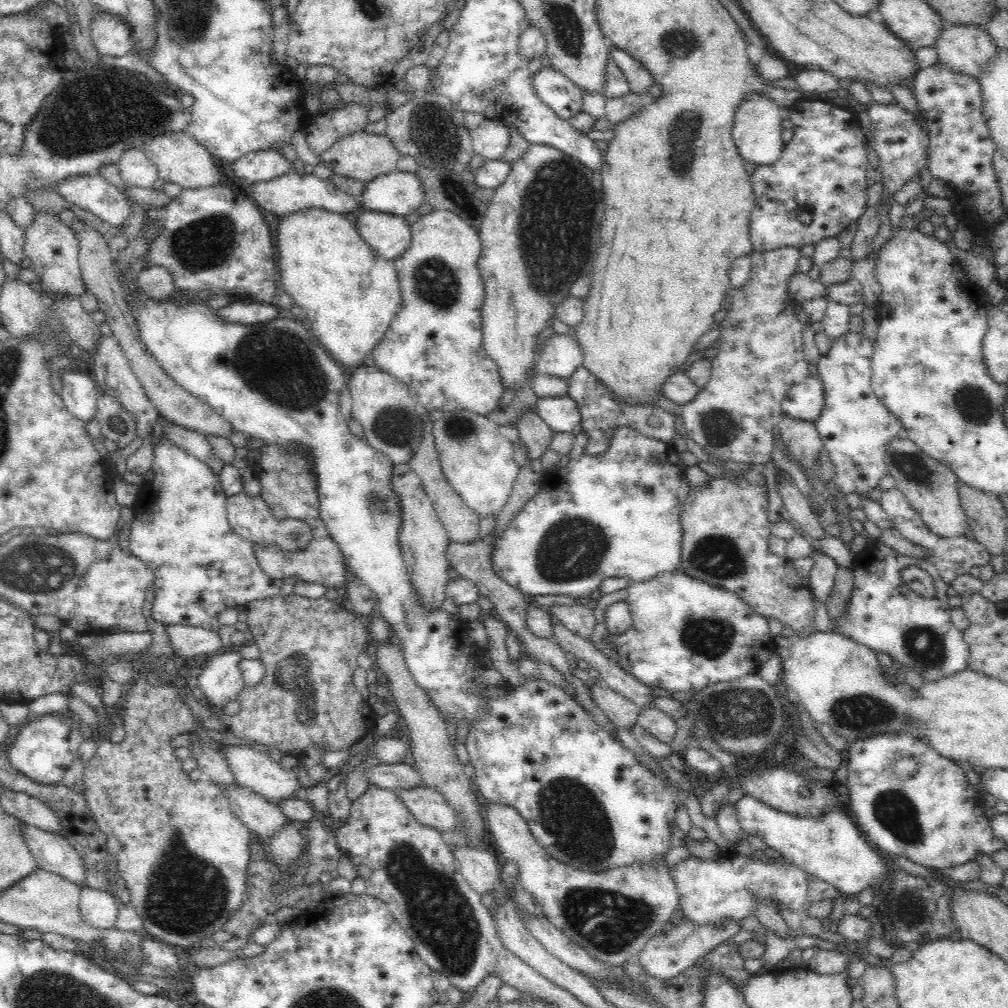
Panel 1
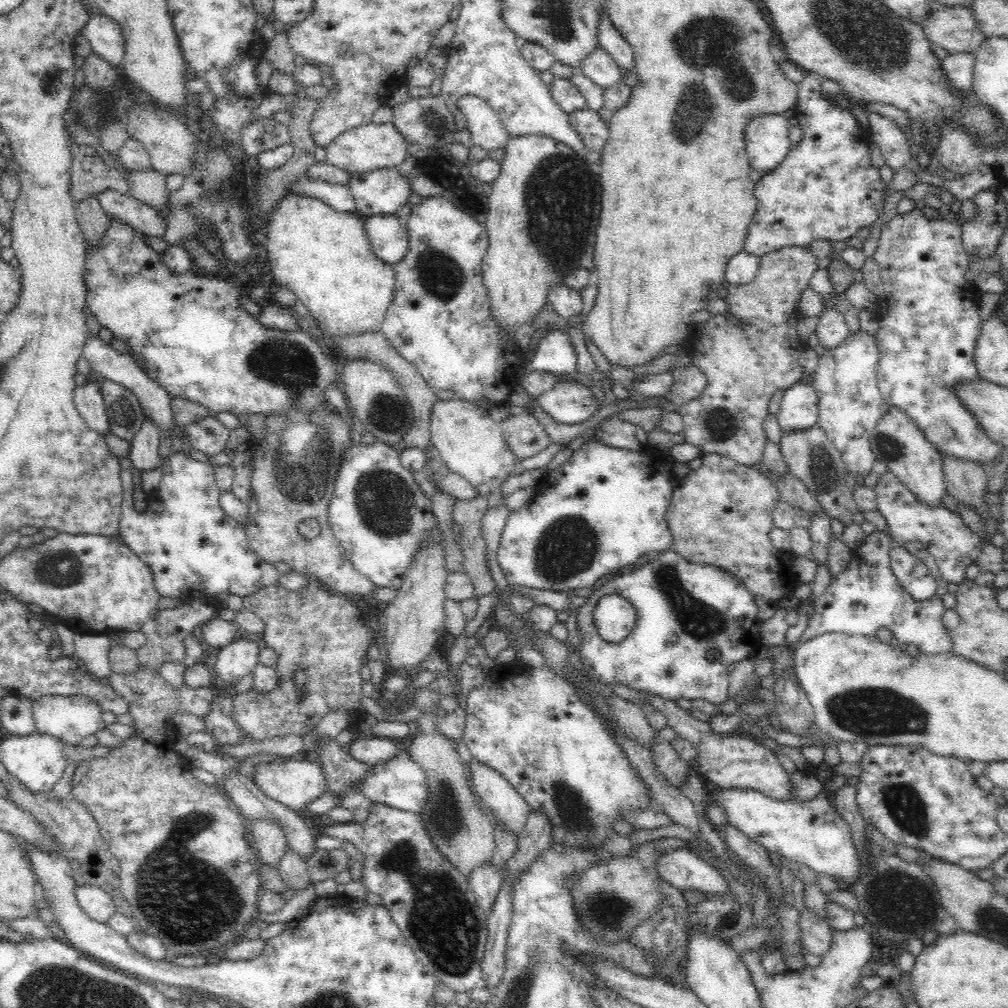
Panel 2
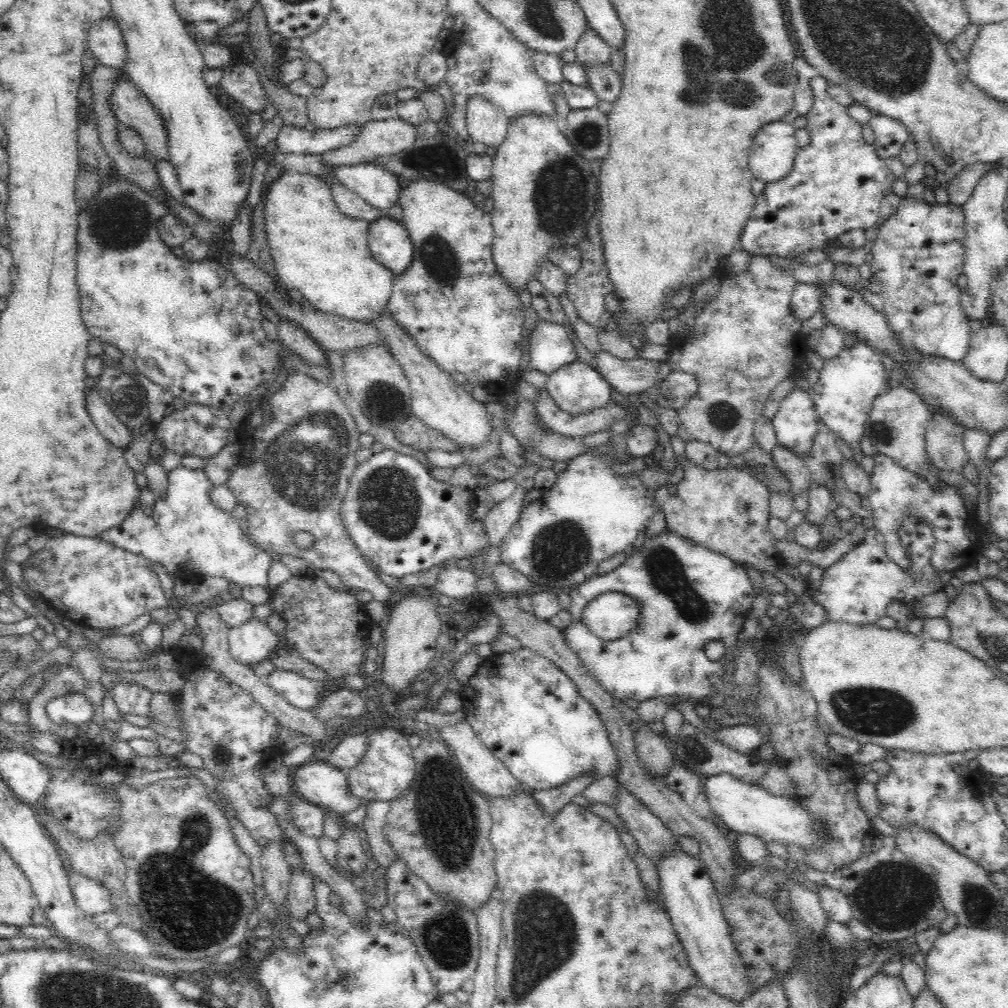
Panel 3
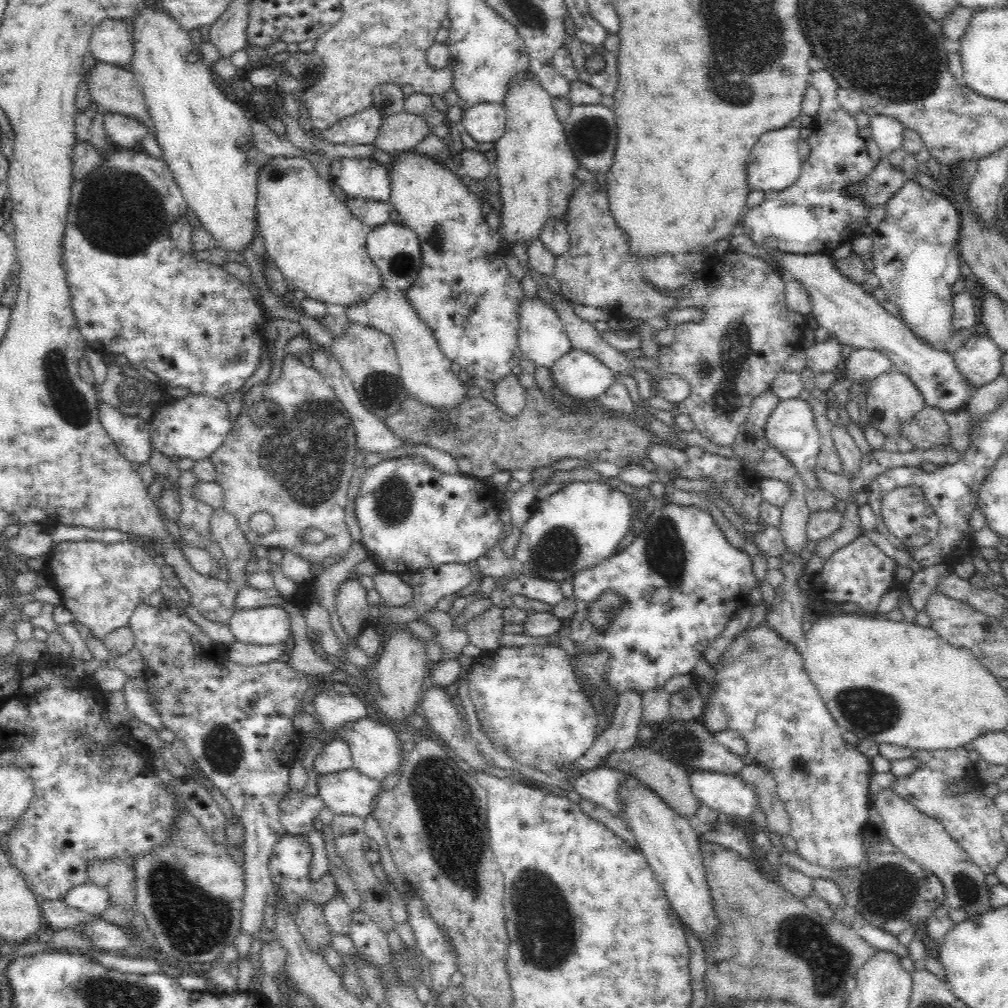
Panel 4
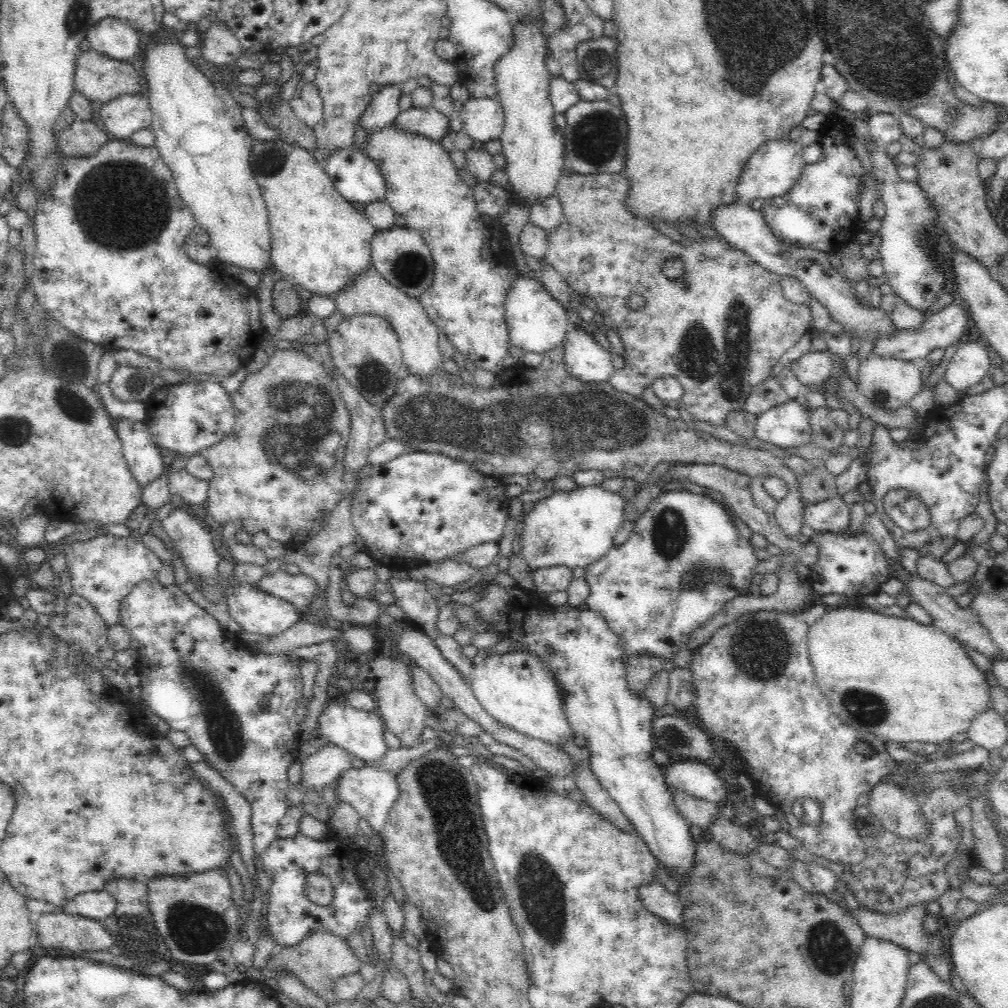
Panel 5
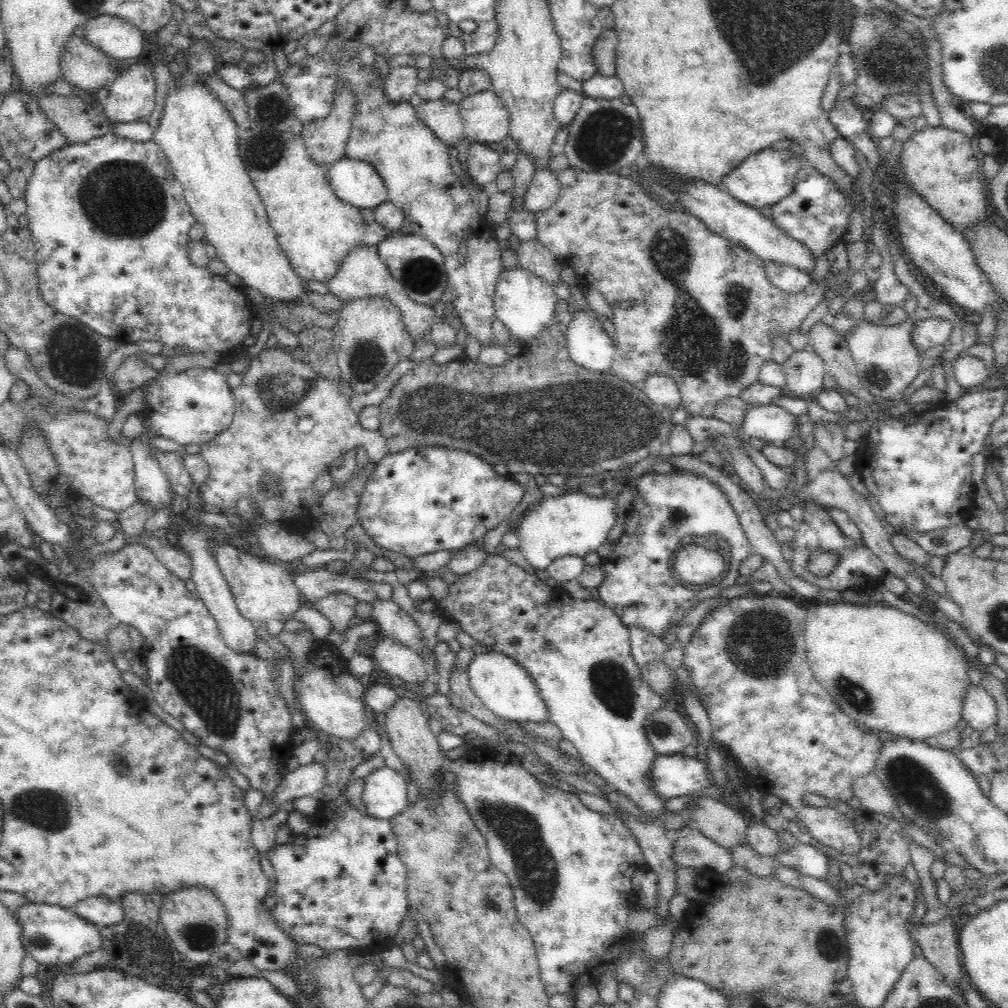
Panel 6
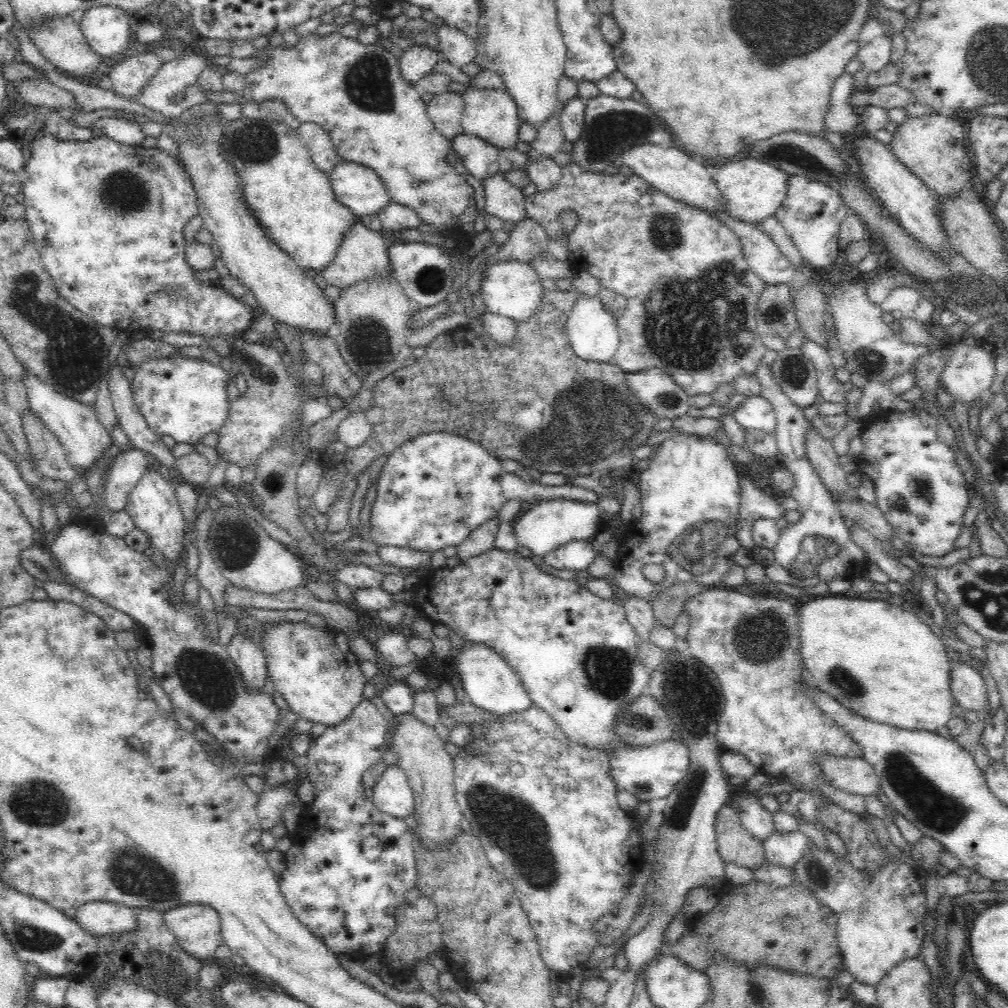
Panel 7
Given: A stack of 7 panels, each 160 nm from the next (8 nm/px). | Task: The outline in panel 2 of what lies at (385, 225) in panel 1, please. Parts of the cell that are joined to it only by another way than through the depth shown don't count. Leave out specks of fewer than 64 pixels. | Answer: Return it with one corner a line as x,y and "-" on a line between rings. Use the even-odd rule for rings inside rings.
394,215
363,217
363,227
374,255
392,266
400,263
409,250
409,231

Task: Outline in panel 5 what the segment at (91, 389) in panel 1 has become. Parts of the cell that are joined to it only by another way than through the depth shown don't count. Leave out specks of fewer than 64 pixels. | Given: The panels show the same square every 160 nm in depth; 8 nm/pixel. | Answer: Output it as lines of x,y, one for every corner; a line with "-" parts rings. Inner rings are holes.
121,418
116,422
116,434
122,443
122,452
130,473
134,479
142,486
152,483
153,480
159,478
165,472
165,464
162,461
162,454
154,442
153,436
149,431
148,425
145,421
132,422
128,419

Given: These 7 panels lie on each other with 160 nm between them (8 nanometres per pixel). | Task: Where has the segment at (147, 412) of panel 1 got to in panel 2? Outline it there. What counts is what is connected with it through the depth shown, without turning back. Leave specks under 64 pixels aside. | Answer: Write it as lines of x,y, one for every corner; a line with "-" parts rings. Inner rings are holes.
143,411
144,422
140,424
138,432
135,432
130,440
129,459
139,471
159,471
163,458
158,455
158,445
162,431
152,419

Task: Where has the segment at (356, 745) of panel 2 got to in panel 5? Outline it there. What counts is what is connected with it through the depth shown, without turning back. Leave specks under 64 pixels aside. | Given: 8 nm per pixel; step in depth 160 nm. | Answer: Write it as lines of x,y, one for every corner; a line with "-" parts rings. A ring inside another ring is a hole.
321,742
301,766
300,788
321,790
328,787
342,772
350,768
360,768
364,761
360,761
335,745

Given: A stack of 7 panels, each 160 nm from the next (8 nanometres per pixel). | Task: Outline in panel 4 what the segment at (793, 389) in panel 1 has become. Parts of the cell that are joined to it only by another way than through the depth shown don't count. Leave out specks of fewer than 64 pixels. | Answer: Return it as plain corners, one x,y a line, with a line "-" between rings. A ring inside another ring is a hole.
800,397
780,400
770,413
764,429
770,446
777,448
792,462
794,469
803,480
805,489
810,492
820,490
820,483
816,477
816,467
817,455
821,448
821,437
809,402

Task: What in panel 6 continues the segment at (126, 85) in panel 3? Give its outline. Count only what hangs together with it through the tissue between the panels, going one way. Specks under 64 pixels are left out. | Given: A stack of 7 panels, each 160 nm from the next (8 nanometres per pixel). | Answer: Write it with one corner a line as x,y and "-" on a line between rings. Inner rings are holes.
71,37
62,54
63,79
88,93
108,88
110,82
122,74
119,61
89,44
84,37

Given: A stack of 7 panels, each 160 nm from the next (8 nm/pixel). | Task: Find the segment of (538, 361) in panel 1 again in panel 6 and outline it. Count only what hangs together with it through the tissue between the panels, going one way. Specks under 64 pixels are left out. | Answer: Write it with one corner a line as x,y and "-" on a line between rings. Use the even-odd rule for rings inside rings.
519,266
504,269
498,277
494,295
495,318
504,324
511,337
528,344
551,323
558,301
552,285
540,277

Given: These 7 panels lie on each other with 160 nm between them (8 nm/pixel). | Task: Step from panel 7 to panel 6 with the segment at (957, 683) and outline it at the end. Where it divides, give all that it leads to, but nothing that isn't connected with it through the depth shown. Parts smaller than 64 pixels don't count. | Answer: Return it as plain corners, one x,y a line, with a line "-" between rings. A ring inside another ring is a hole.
974,684
968,687
961,718
978,734
996,725
996,703
984,687

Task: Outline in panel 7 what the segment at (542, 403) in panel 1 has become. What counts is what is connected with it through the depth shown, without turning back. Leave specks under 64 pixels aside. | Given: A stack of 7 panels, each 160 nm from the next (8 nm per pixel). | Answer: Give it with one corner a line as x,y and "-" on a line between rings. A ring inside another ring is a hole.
579,296
569,312
565,327
570,346
576,357
590,362
608,363
618,348
617,320
612,312
606,311
606,304
601,298

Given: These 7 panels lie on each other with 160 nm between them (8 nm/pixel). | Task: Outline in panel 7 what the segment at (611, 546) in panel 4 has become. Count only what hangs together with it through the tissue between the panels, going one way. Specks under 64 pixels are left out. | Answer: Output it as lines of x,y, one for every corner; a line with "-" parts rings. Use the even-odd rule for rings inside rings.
553,499
536,501
525,506
523,511
512,522
513,530
520,547
530,551
530,556
541,562
544,555
551,553
559,546
570,542
592,542
600,530
601,510
597,503

